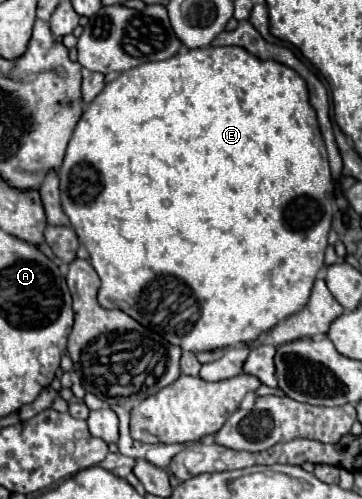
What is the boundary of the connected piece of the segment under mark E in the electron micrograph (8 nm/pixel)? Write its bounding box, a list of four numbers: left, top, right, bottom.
[60,47,334,353]

